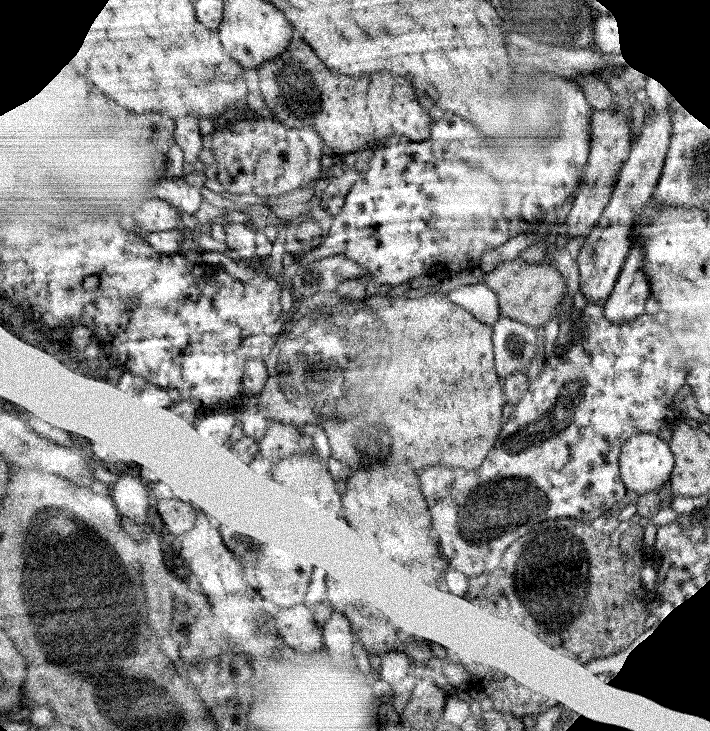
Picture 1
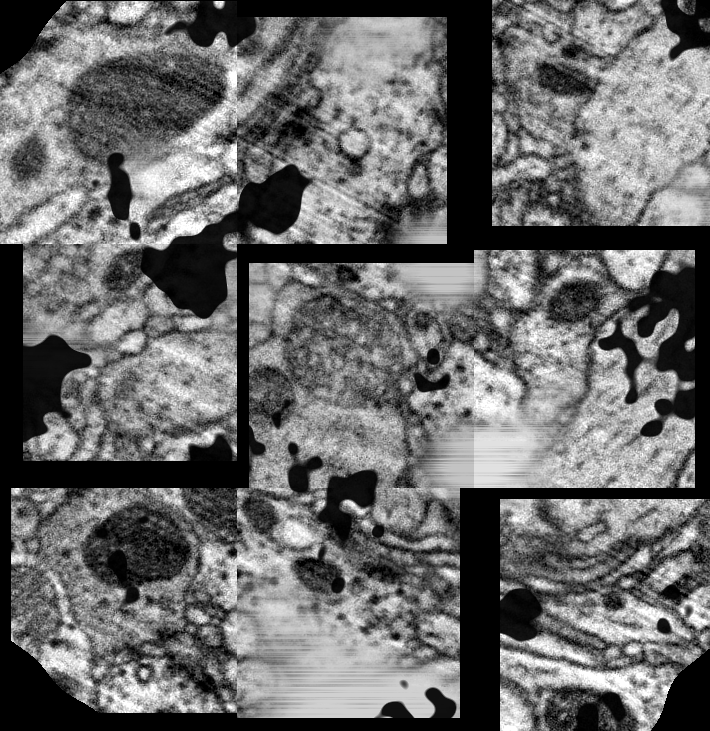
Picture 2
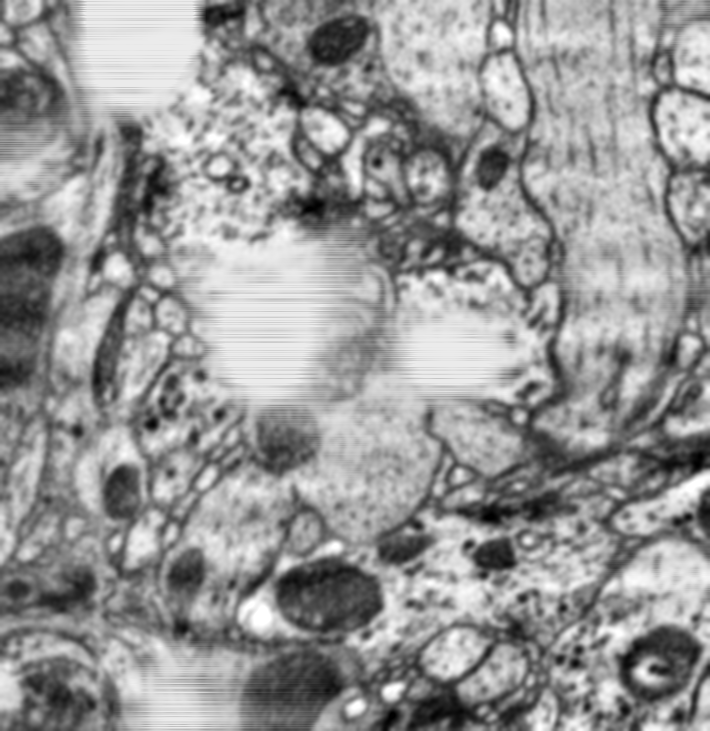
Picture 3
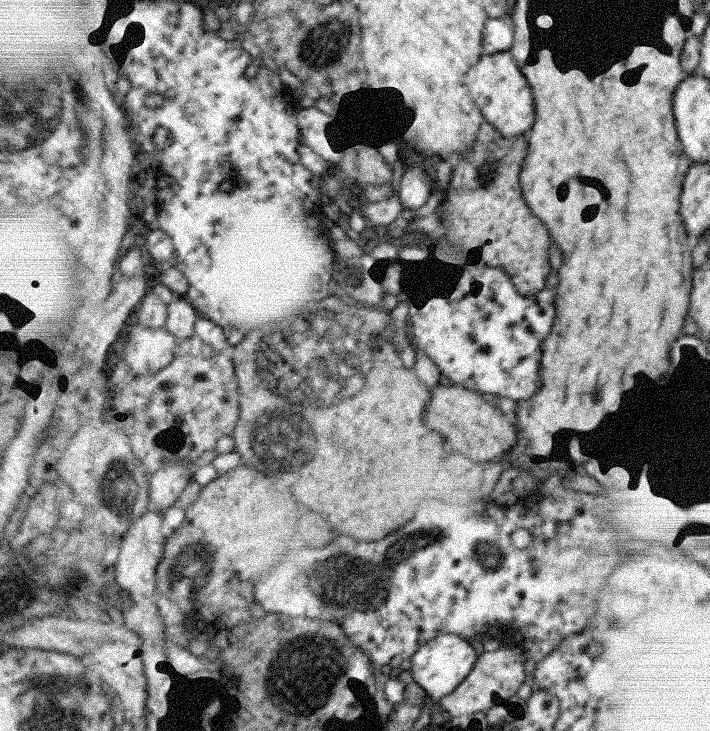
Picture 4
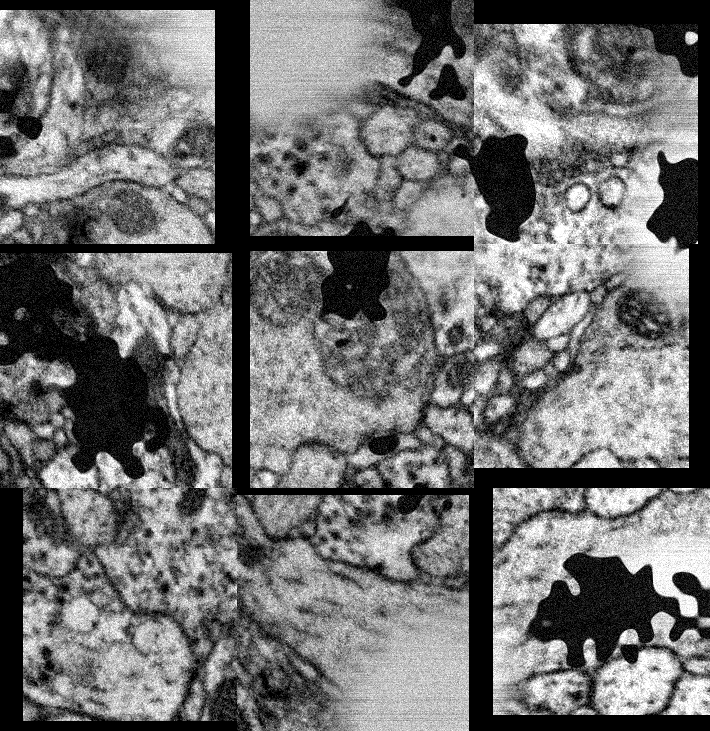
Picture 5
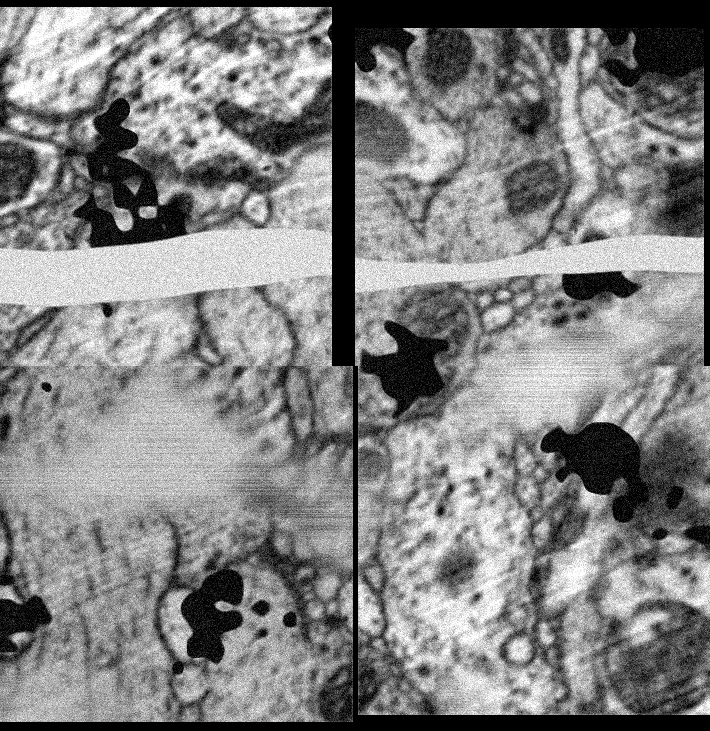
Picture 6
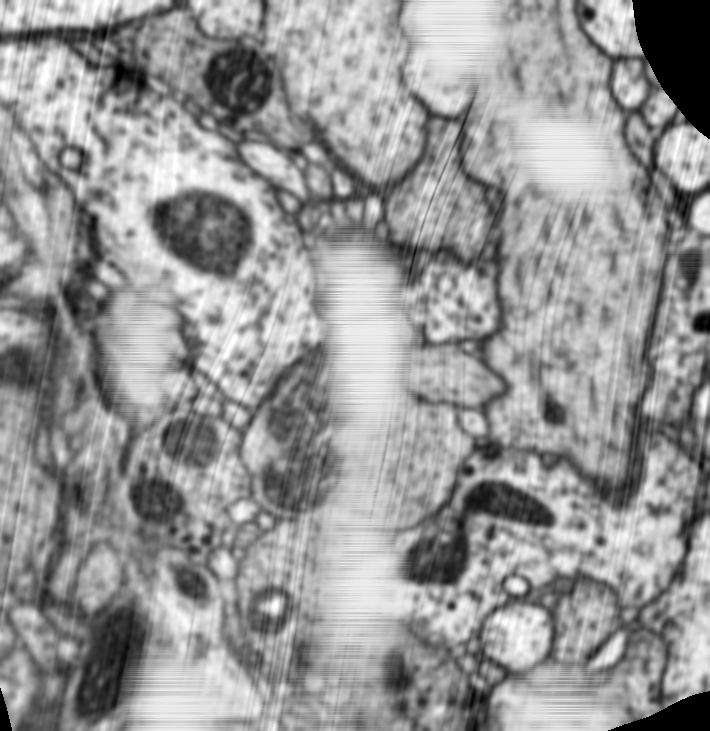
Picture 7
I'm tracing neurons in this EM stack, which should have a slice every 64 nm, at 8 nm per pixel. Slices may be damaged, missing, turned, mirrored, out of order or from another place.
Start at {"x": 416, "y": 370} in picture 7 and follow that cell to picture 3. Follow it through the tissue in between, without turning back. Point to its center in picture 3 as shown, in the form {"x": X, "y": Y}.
{"x": 485, "y": 442}

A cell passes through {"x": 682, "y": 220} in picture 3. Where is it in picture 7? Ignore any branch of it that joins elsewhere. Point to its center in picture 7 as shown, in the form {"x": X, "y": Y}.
{"x": 632, "y": 84}

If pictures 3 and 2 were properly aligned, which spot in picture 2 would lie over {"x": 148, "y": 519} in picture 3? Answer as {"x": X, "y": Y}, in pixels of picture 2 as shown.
{"x": 125, "y": 314}

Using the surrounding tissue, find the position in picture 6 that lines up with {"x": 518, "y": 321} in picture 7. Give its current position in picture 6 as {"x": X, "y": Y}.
{"x": 151, "y": 365}

